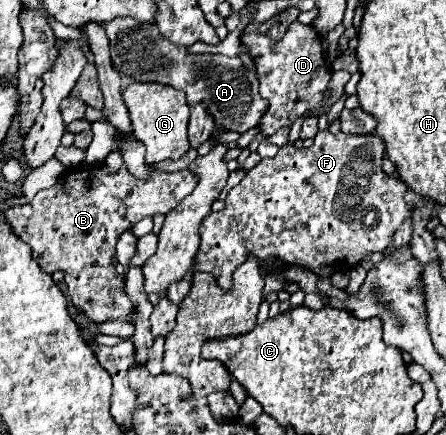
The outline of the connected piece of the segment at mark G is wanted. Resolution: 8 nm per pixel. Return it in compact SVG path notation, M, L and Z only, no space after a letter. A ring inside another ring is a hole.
M133 83L123 93L125 105L131 117L131 135L147 147L145 163L153 165L165 159L179 159L189 151L187 123L189 123L189 105L185 91L177 91L169 85L159 83Z

